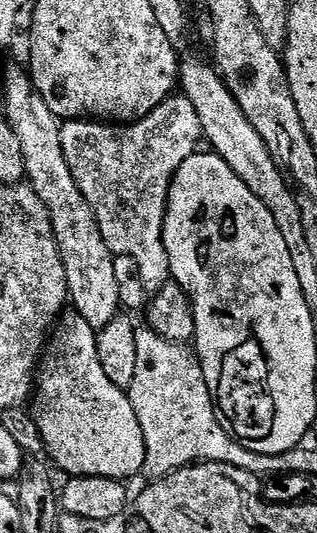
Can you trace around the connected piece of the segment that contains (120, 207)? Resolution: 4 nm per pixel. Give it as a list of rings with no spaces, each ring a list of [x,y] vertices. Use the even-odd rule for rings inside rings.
[[[171,96],[147,118],[129,124],[70,120],[64,131],[76,159],[78,187],[99,218],[110,250],[116,256],[134,257],[147,275],[169,271],[172,259],[166,249],[166,212],[174,177],[204,142],[202,121],[192,100]]]

